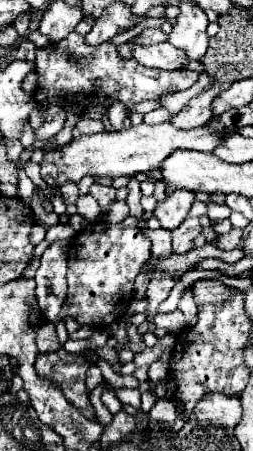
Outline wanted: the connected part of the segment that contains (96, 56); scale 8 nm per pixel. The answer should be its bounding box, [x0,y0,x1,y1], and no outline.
[33,17,199,113]

